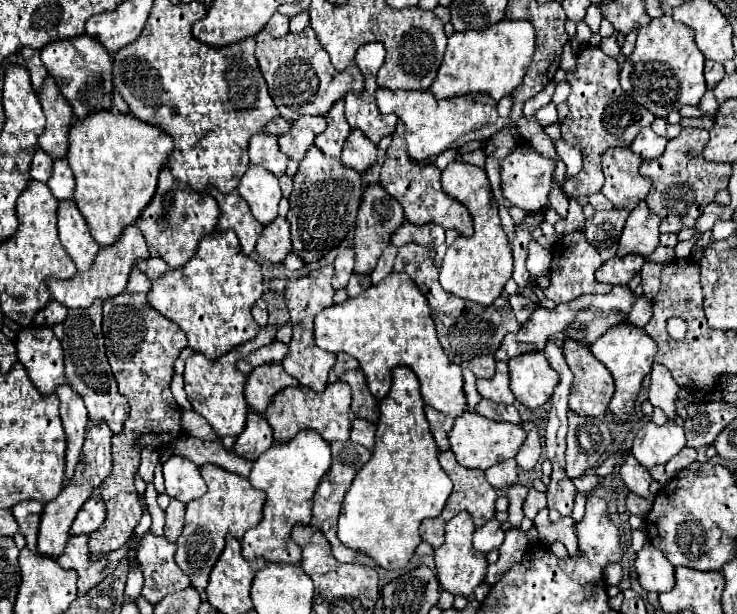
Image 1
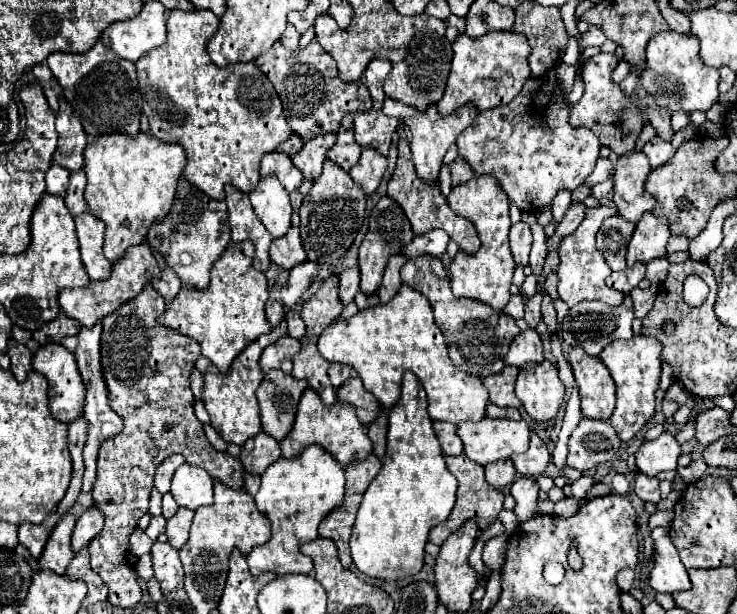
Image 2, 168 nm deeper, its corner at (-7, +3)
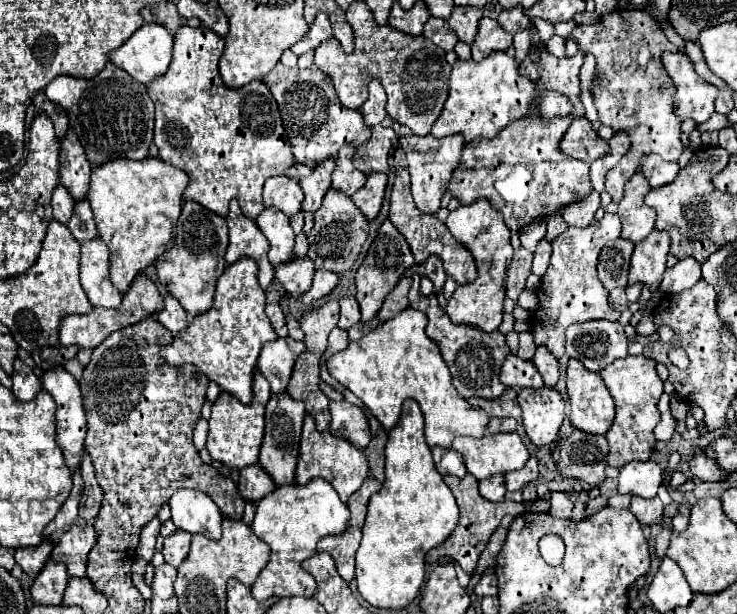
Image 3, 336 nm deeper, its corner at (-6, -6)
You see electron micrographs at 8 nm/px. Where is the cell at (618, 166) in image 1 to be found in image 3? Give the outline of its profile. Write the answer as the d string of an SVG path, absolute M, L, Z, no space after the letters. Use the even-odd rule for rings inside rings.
M636 171L632 179L626 183L624 197L618 203L618 217L622 221L622 237L630 239L632 243L642 241L652 229L656 221L654 209L644 203L650 185L642 171Z

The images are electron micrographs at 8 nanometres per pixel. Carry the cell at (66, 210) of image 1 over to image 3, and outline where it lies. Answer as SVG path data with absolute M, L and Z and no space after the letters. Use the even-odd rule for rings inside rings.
M100 237L82 243L80 283L94 307L118 307L122 293L114 289L108 277L108 247Z

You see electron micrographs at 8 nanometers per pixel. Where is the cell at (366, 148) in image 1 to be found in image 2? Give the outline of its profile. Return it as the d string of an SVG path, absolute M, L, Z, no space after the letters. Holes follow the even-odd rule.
M363 152L359 164L351 168L351 178L367 196L371 196L377 190L385 170L387 170L385 156L379 156L379 152Z

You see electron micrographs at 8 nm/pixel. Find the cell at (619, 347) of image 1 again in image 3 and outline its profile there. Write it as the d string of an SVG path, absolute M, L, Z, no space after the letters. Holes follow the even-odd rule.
M638 355L638 357L624 357L614 363L610 363L606 369L600 371L610 395L616 403L616 419L606 433L606 439L610 443L608 453L608 465L612 467L624 467L630 461L646 461L652 455L654 449L654 427L660 423L660 413L656 409L656 403L664 391L662 381L656 373L656 361Z

